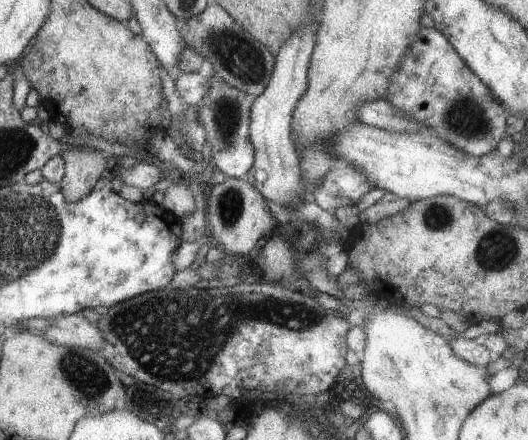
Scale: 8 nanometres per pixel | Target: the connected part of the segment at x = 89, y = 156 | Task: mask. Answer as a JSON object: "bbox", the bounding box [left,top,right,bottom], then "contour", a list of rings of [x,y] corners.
{"bbox":[59,149,112,203],"contour":[[[66,149],[59,154],[65,162],[65,175],[59,186],[69,203],[84,198],[101,178],[111,178],[112,174],[106,167],[109,157],[103,151],[79,152]]]}

